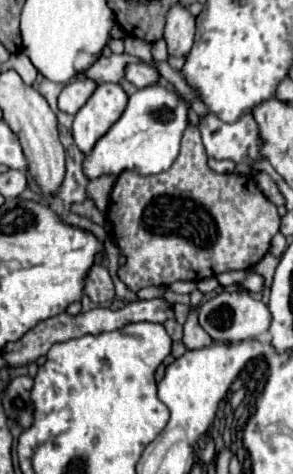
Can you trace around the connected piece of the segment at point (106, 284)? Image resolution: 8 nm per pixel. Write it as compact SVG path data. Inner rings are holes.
M102 264L92 266L92 270L90 270L88 276L86 276L84 292L86 292L86 294L90 296L90 300L96 302L96 304L108 302L108 300L114 298L114 284L112 284L112 278L110 278L106 266L102 266Z

